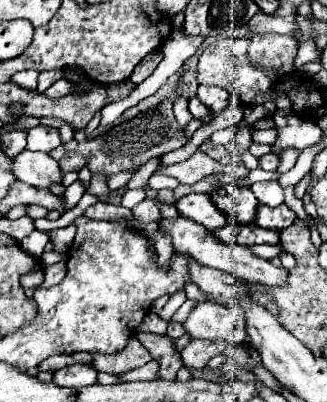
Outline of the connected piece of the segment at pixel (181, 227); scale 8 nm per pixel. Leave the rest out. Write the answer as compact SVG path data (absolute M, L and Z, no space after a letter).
M176 218L176 220L160 220L158 222L160 228L172 236L172 244L176 250L180 252L188 252L192 258L196 258L198 264L202 266L210 266L216 270L224 270L232 276L240 276L244 278L248 284L268 284L268 286L286 286L286 276L288 272L284 268L278 268L274 264L270 264L268 260L258 258L248 246L242 244L224 244L220 240L214 238L214 234L210 230L206 230L204 226L200 226L198 222L190 222L188 218Z

